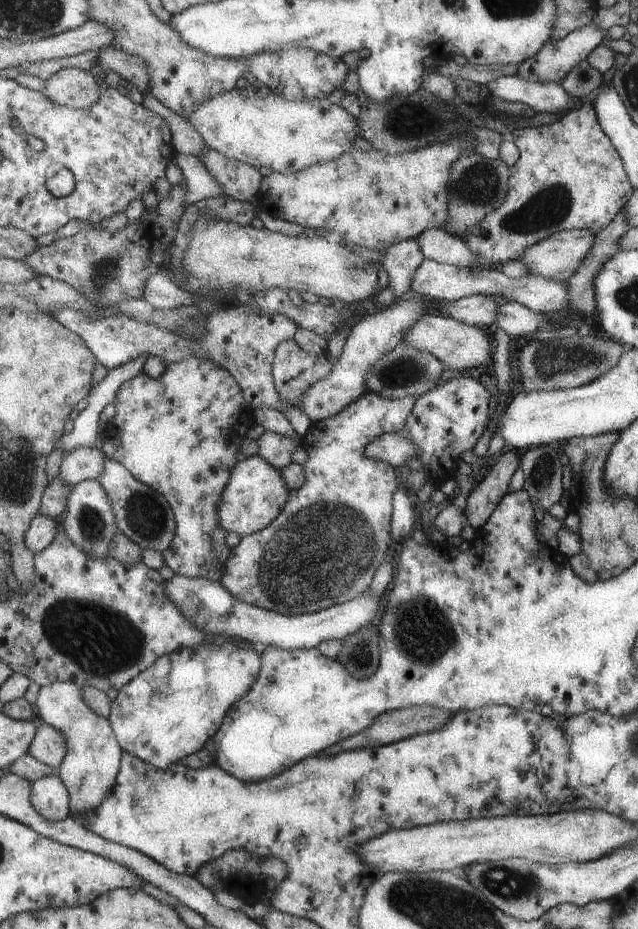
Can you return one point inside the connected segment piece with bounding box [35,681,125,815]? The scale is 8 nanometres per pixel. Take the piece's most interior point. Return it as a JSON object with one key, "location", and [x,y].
{"location":[91,769]}

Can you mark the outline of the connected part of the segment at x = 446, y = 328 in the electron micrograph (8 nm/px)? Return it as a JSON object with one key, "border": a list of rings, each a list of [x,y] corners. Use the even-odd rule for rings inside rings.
{"border":[[[427,313],[406,335],[403,341],[411,343],[422,351],[437,355],[450,370],[471,370],[480,366],[491,366],[493,342],[488,330],[457,322],[457,319],[437,314]]]}

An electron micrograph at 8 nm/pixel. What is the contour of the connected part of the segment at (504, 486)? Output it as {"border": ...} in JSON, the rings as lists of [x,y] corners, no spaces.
{"border":[[[507,448],[498,456],[497,462],[488,468],[483,480],[468,492],[462,512],[471,528],[479,528],[486,522],[499,499],[509,490],[509,478],[519,465],[517,456]]]}

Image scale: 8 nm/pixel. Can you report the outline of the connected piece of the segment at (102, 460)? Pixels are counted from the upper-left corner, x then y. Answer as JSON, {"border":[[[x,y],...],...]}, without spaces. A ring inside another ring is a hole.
{"border":[[[79,447],[67,453],[59,477],[71,486],[81,481],[98,479],[105,470],[110,452],[99,447]]]}

